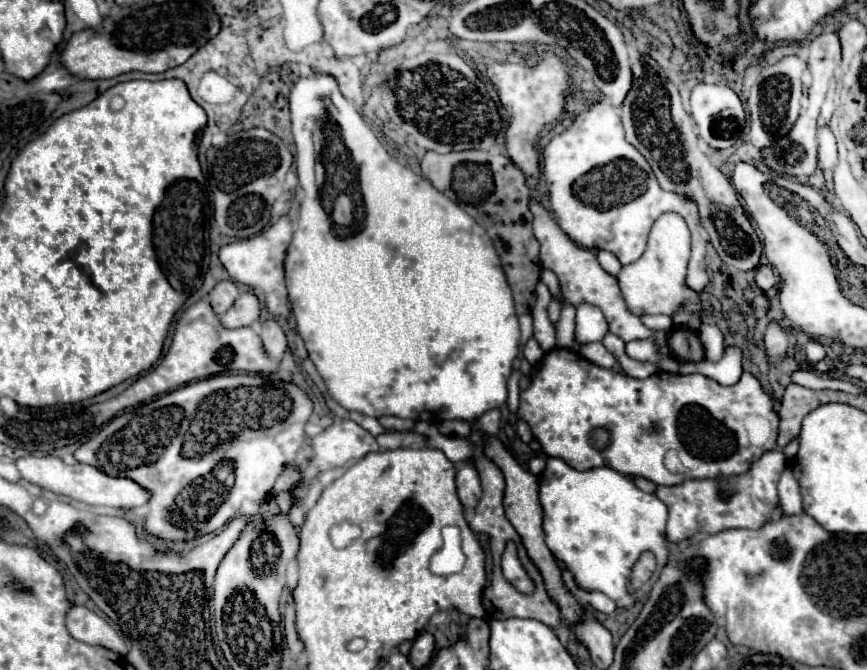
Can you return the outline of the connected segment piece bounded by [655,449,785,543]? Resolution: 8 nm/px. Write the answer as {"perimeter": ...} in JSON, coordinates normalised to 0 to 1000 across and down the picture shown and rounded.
{"perimeter":[[[885,673],[878,685],[869,691],[862,709],[843,709],[811,718],[790,718],[779,727],[760,727],[758,742],[772,757],[769,778],[769,804],[774,810],[783,810],[804,793],[811,796],[829,796],[834,790],[875,790],[882,778],[889,775],[889,766],[896,754],[896,718],[899,706],[905,700],[903,673]]]}

